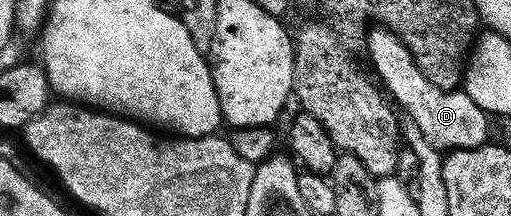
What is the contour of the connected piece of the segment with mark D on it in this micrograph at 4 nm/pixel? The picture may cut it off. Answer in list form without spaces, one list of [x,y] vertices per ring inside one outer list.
[[[378,26],[375,29],[366,40],[366,46],[370,50],[370,60],[374,63],[379,76],[377,79],[384,88],[386,83],[385,91],[389,99],[410,115],[409,123],[420,126],[420,134],[428,138],[433,148],[445,150],[447,153],[487,147],[491,143],[491,117],[487,116],[484,110],[480,110],[480,106],[476,106],[472,98],[468,98],[465,90],[445,92],[440,90],[440,86],[432,86],[432,82],[424,78],[420,66],[416,66],[408,46],[402,44],[401,38],[387,28]]]

